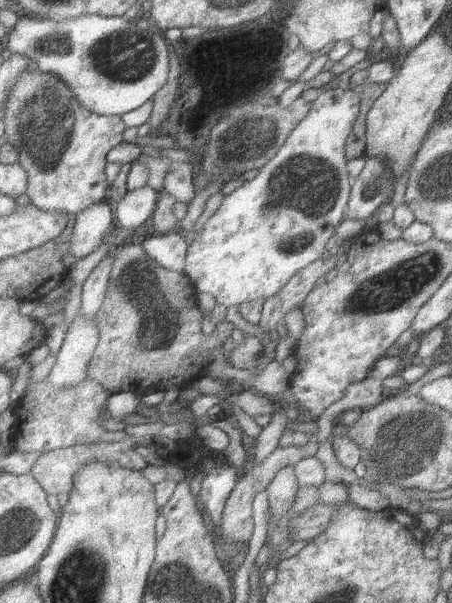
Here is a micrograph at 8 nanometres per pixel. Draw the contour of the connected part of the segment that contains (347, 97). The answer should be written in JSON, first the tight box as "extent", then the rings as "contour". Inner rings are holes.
{"extent":[187,87,361,307],"contour":[[[341,87],[341,89],[331,89],[327,93],[323,93],[309,117],[293,131],[293,135],[289,137],[287,145],[277,153],[277,157],[261,169],[261,173],[253,179],[253,181],[247,181],[243,187],[237,187],[231,195],[227,195],[219,207],[219,211],[203,225],[203,231],[199,235],[195,235],[195,241],[191,243],[191,249],[189,249],[189,261],[187,261],[187,275],[191,277],[193,285],[197,287],[199,293],[209,293],[211,297],[215,297],[215,301],[219,305],[225,305],[225,307],[233,307],[233,305],[239,305],[239,303],[255,303],[257,299],[267,299],[267,297],[275,297],[301,269],[309,267],[311,263],[319,261],[319,259],[325,259],[327,255],[327,243],[331,241],[331,237],[335,235],[335,229],[339,227],[341,221],[347,219],[347,211],[349,211],[349,201],[351,201],[351,195],[353,195],[353,187],[355,187],[355,181],[353,177],[349,177],[349,169],[347,169],[347,141],[349,137],[353,135],[353,129],[355,129],[355,123],[361,115],[361,97],[357,95],[357,91],[351,91],[349,87]]]}

